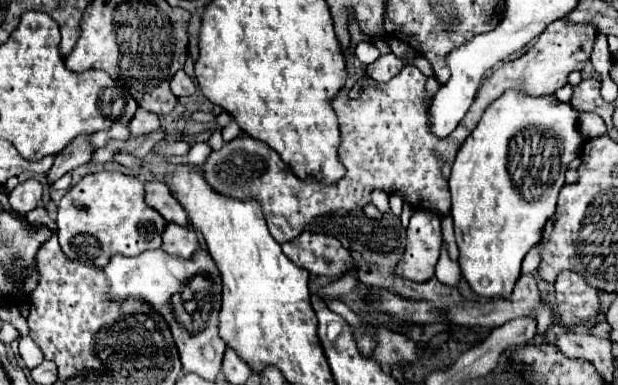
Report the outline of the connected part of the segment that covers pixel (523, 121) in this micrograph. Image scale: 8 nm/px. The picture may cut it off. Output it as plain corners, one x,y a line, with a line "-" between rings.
504,92
486,110
478,126
464,140
450,172
452,220
456,244
460,250
460,270
470,288
486,298
510,296
526,252
540,242
546,220
556,210
558,192
564,186
564,172
570,160
580,154
584,138
578,132
578,114
570,104
558,102
556,96
524,96

